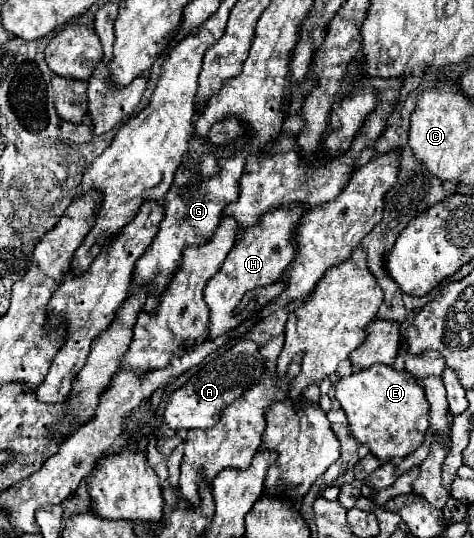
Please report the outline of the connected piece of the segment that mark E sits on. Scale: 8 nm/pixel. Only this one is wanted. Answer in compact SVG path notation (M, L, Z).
M374 364L356 374L342 376L336 384L336 400L350 422L354 438L366 444L380 460L404 458L426 438L430 406L424 390L408 372L398 372L386 364Z

